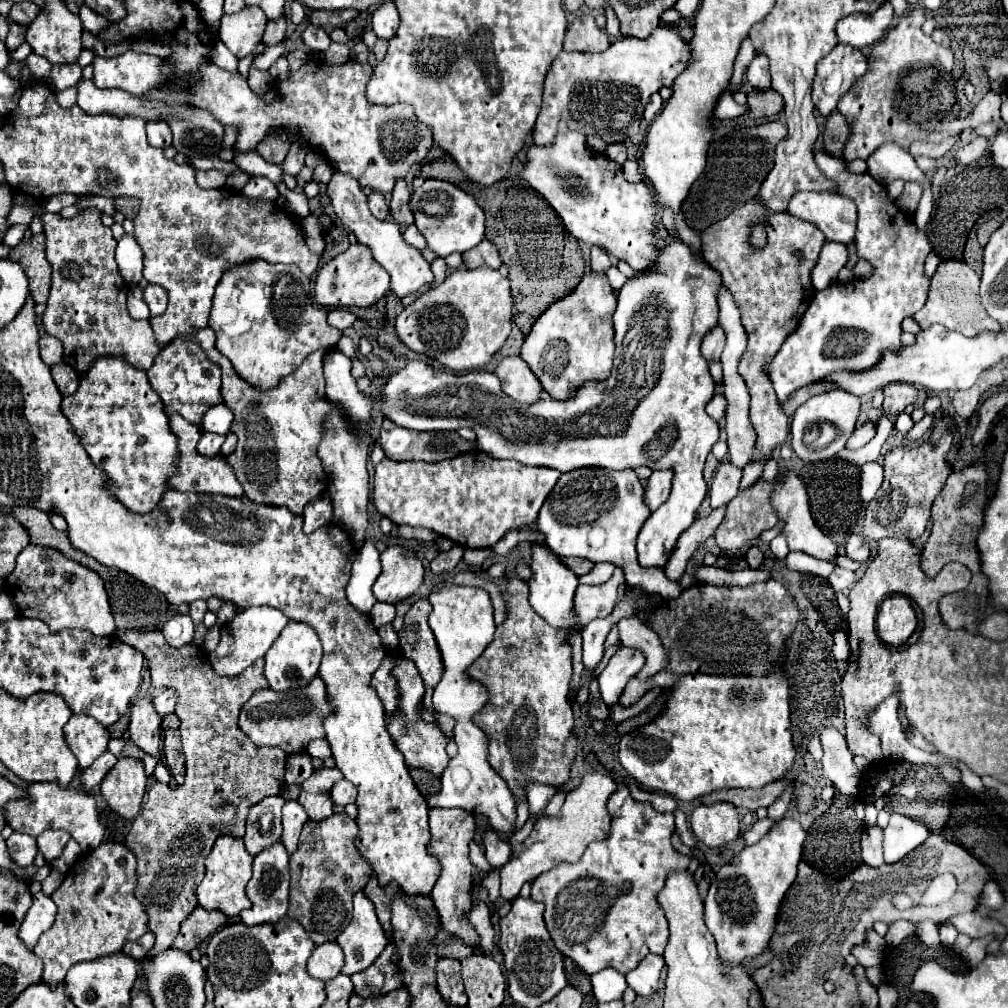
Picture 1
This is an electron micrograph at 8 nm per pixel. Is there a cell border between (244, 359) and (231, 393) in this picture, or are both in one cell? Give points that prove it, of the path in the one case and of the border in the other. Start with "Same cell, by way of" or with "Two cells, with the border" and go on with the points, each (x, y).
Two cells, with the border (219, 350), (228, 358), (232, 366), (234, 366), (234, 370), (237, 370), (244, 380), (263, 389)

